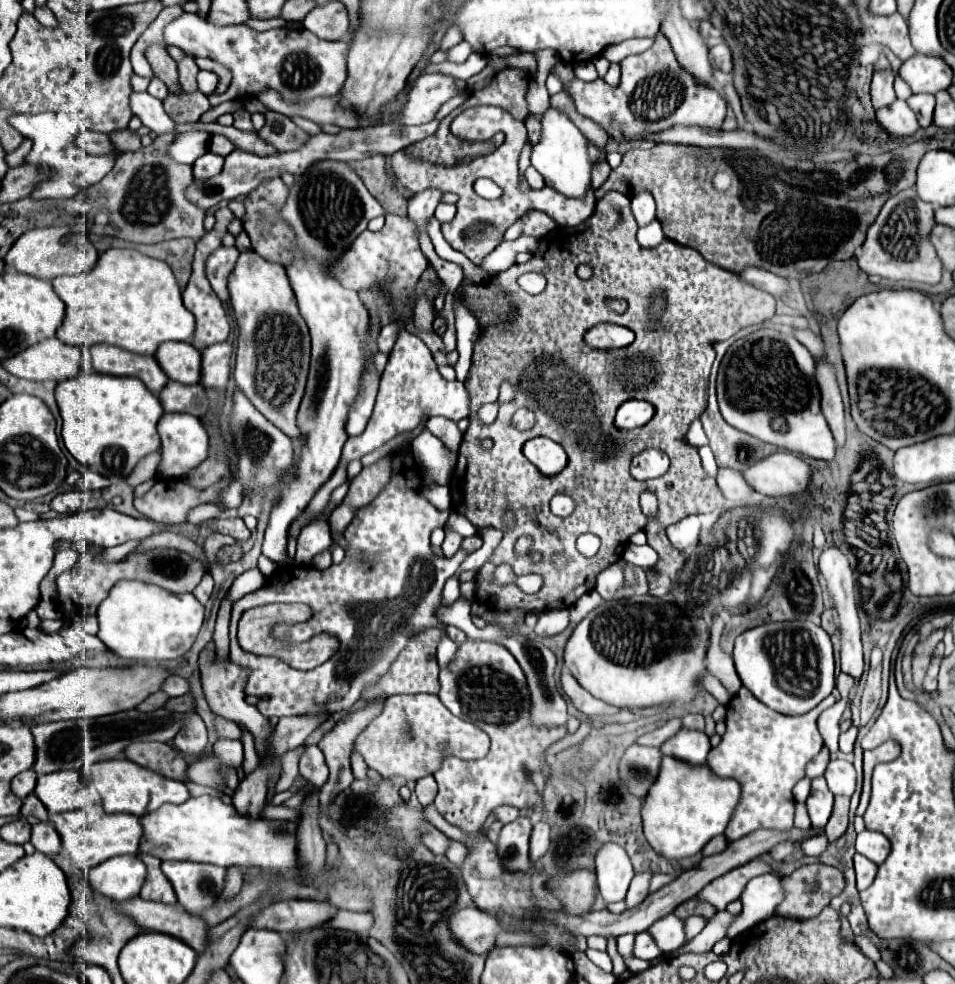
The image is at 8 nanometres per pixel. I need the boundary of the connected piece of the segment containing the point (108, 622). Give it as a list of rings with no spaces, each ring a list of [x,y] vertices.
[[[118,581],[98,607],[98,637],[116,655],[140,663],[166,661],[184,655],[204,621],[204,605],[192,595],[174,595],[144,581]]]

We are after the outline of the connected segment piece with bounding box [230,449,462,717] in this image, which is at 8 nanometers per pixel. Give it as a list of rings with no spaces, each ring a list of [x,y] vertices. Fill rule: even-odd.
[[[406,449],[392,455],[392,479],[382,489],[382,493],[366,507],[356,511],[356,519],[348,525],[344,531],[344,537],[348,541],[348,553],[346,559],[340,565],[332,565],[328,569],[318,570],[313,567],[294,567],[286,565],[280,569],[272,583],[264,585],[262,589],[244,595],[232,605],[232,621],[230,621],[230,659],[238,665],[250,667],[252,673],[246,683],[246,695],[268,695],[268,701],[258,701],[258,711],[264,717],[282,717],[282,715],[318,715],[318,713],[348,713],[350,707],[360,699],[362,689],[368,687],[368,683],[376,683],[384,671],[392,665],[396,655],[406,647],[408,639],[416,635],[416,631],[422,631],[420,627],[442,627],[442,621],[438,619],[438,611],[446,607],[442,603],[442,587],[448,577],[452,577],[462,559],[446,559],[436,557],[430,549],[430,535],[434,529],[444,527],[450,511],[438,511],[434,505],[422,499],[420,487],[414,481],[418,475],[418,469],[414,465],[414,459],[408,455]],[[360,557],[372,559],[372,563],[360,563]],[[266,603],[308,603],[312,609],[312,617],[304,623],[296,625],[276,625],[274,637],[282,643],[304,643],[312,639],[314,635],[328,633],[334,635],[340,641],[338,651],[320,667],[310,671],[298,671],[286,665],[278,657],[258,657],[254,653],[246,653],[240,649],[236,639],[236,627],[238,619],[246,609],[252,609],[256,605]]]

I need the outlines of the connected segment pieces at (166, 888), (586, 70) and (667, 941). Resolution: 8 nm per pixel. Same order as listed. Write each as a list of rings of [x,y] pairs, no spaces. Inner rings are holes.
[[[140,855],[148,873],[144,887],[140,889],[140,897],[146,901],[160,901],[160,903],[176,903],[176,893],[172,891],[172,885],[160,871],[160,859],[152,855]]]
[[[592,61],[578,63],[578,65],[574,67],[574,73],[576,73],[576,77],[578,77],[578,79],[584,79],[584,81],[594,81],[594,79],[598,77],[596,67],[594,67],[594,63],[592,63]]]
[[[674,913],[666,915],[660,921],[656,921],[648,929],[648,933],[656,941],[656,945],[660,945],[662,953],[672,953],[674,949],[678,949],[678,947],[682,947],[686,943],[686,939],[684,939],[684,923]]]

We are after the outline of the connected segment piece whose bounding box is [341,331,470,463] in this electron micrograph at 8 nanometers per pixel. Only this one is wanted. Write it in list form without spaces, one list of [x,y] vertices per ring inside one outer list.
[[[400,331],[380,379],[380,389],[372,411],[372,419],[368,421],[362,435],[350,437],[346,441],[341,461],[350,463],[354,459],[360,459],[362,455],[384,445],[388,439],[400,433],[414,431],[424,416],[443,416],[452,421],[460,421],[462,417],[468,417],[468,411],[470,411],[470,405],[468,405],[468,391],[464,383],[445,380],[438,373],[438,365],[428,353],[428,347],[424,345],[424,341],[408,331]]]

